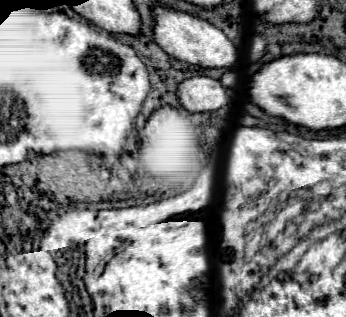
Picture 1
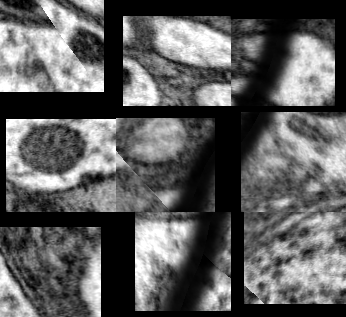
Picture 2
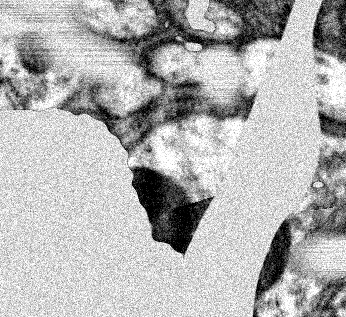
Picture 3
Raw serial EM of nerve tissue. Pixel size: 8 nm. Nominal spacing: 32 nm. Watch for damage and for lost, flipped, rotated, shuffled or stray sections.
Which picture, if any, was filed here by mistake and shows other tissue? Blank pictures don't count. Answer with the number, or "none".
none

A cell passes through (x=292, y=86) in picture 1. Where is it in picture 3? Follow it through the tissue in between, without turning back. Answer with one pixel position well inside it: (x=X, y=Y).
(x=320, y=81)

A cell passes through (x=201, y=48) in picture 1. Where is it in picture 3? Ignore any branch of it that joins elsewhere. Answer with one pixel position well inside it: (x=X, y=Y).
(x=98, y=2)

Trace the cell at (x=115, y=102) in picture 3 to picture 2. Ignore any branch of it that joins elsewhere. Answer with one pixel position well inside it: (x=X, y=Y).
(x=226, y=101)

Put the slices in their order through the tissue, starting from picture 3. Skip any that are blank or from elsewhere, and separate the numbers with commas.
3, 2, 1

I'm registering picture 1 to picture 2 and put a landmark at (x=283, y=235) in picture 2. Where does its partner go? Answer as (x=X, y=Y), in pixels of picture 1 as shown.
(x=291, y=274)

